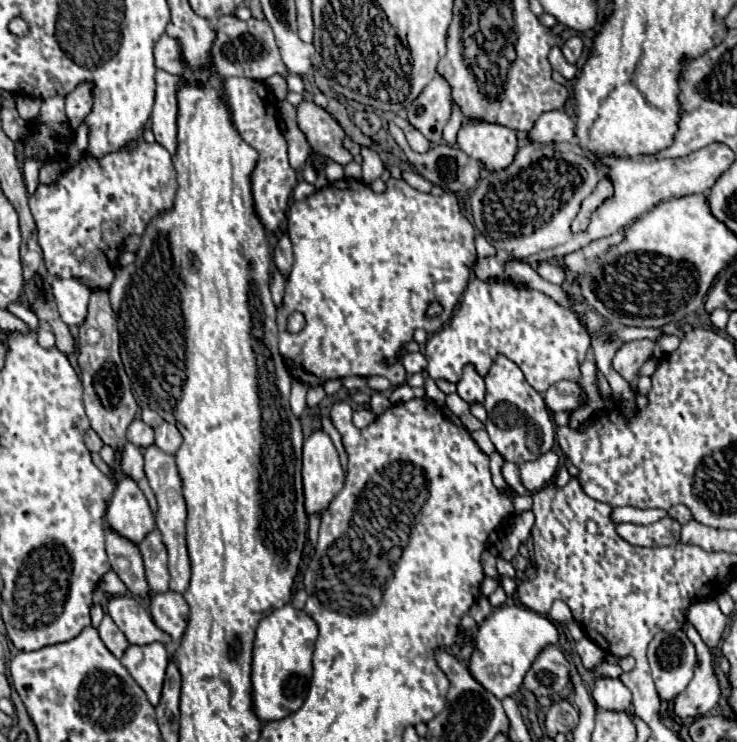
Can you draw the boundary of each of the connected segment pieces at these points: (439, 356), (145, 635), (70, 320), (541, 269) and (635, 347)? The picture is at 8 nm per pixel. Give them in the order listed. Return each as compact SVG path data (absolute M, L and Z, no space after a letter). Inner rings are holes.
M472 278L448 326L444 324L440 332L428 338L426 360L430 378L456 382L466 362L476 364L480 376L486 376L496 354L508 354L524 372L526 382L534 390L546 392L548 386L560 380L580 380L580 364L588 348L590 336L578 316L556 304L550 296L506 280L484 282Z
M116 596L108 602L108 614L116 622L116 626L124 632L130 644L150 644L150 642L162 642L168 644L170 636L160 630L144 604L140 604L132 596Z
M52 280L52 290L58 302L58 310L62 320L68 326L80 326L86 320L88 314L88 300L90 300L90 288L86 284L80 284L78 280Z
M544 262L544 264L538 266L538 274L540 274L544 280L552 282L552 284L562 284L562 280L564 280L564 270L562 270L562 266L558 266L558 264L548 264L548 262Z
M632 340L626 342L614 356L612 366L616 372L630 384L632 392L637 391L638 370L646 360L650 360L654 354L654 342L652 340Z

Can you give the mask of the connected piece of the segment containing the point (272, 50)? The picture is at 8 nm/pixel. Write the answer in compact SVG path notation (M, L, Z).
M224 16L220 18L216 30L216 40L212 44L210 52L210 64L204 68L204 74L220 74L220 76L246 76L252 80L266 80L274 74L288 72L284 68L280 48L276 44L274 32L268 24L268 20L240 20L236 16Z

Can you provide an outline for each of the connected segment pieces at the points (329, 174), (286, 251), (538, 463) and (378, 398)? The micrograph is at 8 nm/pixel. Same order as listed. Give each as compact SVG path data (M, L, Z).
M328 160L328 162L326 162L324 170L326 170L326 178L328 178L330 182L336 182L336 180L340 180L340 178L344 176L342 166L340 166L340 164L336 164L336 162L332 162L332 160Z
M284 234L278 244L276 244L276 250L274 250L274 264L276 268L280 270L280 274L284 276L284 280L288 280L288 274L292 270L292 264L294 264L294 256L292 256L292 244L290 244L290 238Z
M550 450L544 456L536 458L534 462L522 464L520 480L528 492L536 492L556 476L556 470L558 470L558 454Z
M374 392L372 398L370 398L370 408L372 408L374 414L380 414L380 412L384 412L384 410L390 408L390 402L380 392Z

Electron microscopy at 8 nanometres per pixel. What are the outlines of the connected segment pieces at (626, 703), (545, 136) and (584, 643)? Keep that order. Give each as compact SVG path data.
M598 678L592 688L592 698L604 710L626 712L632 706L632 694L620 678Z
M562 110L544 112L528 132L528 138L532 142L572 142L574 140L574 120L568 118Z
M582 638L576 644L576 652L580 654L582 664L584 664L586 670L594 670L604 660L604 650L596 642L592 642L590 638Z

